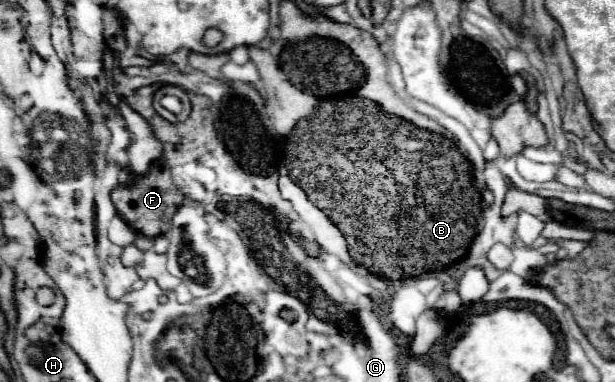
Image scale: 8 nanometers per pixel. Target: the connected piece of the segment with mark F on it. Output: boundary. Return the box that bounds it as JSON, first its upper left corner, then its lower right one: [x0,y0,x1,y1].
[112,171,184,237]

